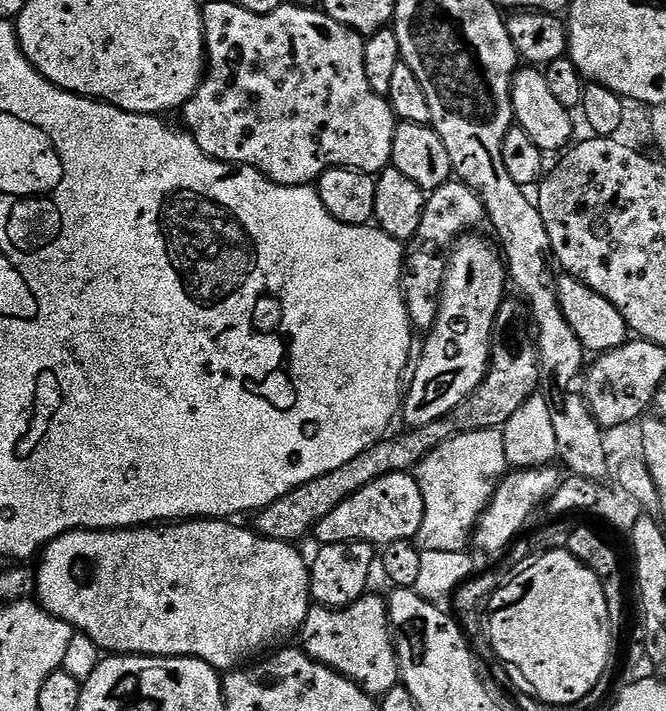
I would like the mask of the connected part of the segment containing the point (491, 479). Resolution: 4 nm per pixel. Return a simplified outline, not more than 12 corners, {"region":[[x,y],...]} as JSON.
{"region":[[498,428],[414,472],[420,550],[465,551],[509,466]]}

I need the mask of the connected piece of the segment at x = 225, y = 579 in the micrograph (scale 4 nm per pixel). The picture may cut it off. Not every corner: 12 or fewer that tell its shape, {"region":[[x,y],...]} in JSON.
{"region":[[224,518],[79,528],[38,603],[108,654],[235,670],[313,603]]}

